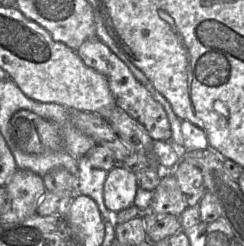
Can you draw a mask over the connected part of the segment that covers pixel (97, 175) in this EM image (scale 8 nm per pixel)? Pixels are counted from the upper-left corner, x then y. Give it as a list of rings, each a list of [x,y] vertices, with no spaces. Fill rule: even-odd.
[[[86,155],[78,159],[78,193],[92,198],[105,221],[109,221],[114,227],[116,223],[116,213],[107,209],[104,203],[103,190],[108,172],[106,170],[94,168]]]

